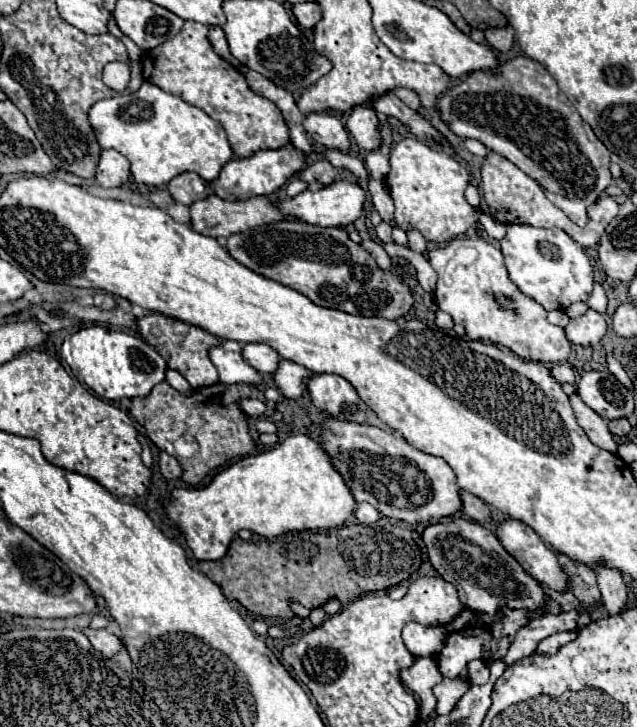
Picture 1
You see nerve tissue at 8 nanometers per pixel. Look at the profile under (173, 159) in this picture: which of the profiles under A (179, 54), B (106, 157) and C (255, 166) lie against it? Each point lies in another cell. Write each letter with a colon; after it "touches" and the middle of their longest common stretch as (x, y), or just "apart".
A: touches (197, 107)
B: touches (125, 157)
C: touches (221, 169)

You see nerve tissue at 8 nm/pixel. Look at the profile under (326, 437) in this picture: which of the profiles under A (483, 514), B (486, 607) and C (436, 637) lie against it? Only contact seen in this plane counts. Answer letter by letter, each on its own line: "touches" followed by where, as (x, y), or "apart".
A: touches (460, 500)
B: touches (442, 519)
C: apart

